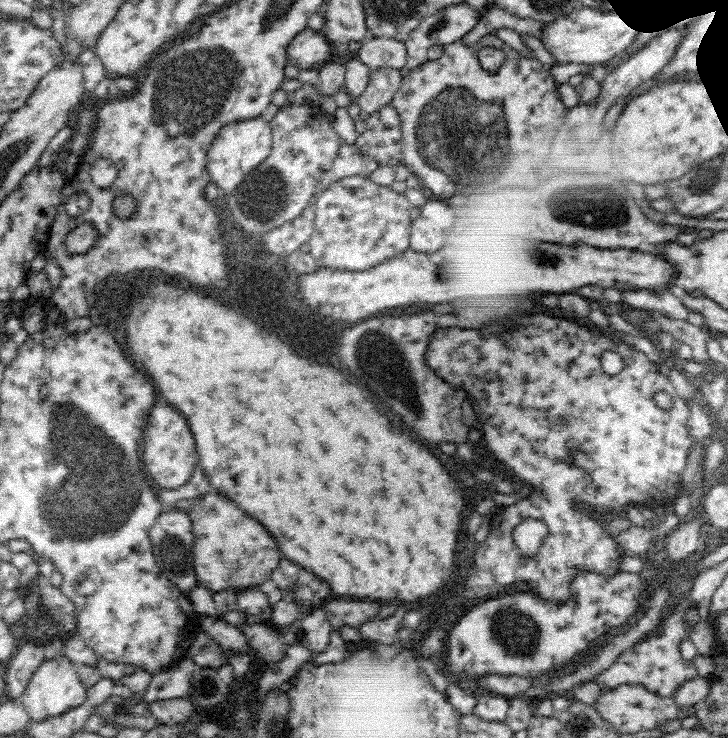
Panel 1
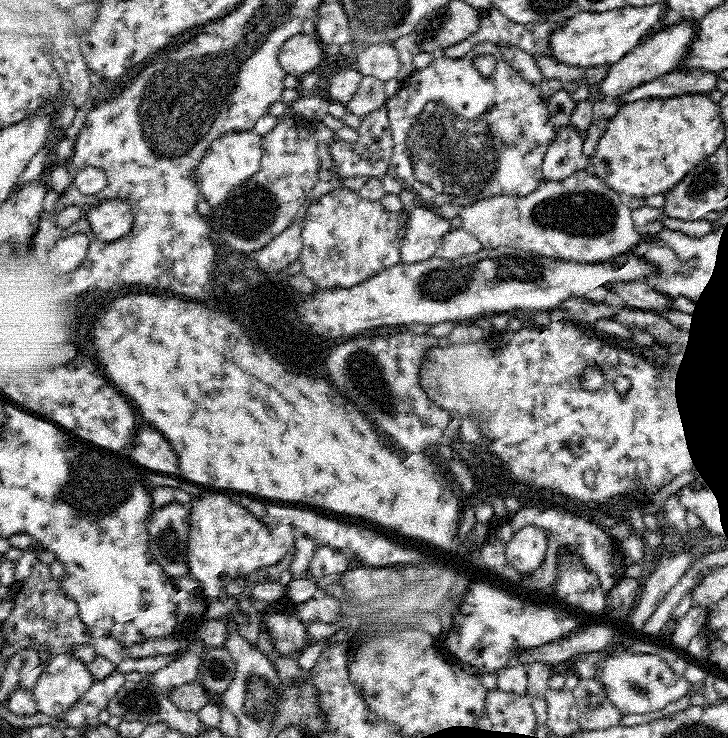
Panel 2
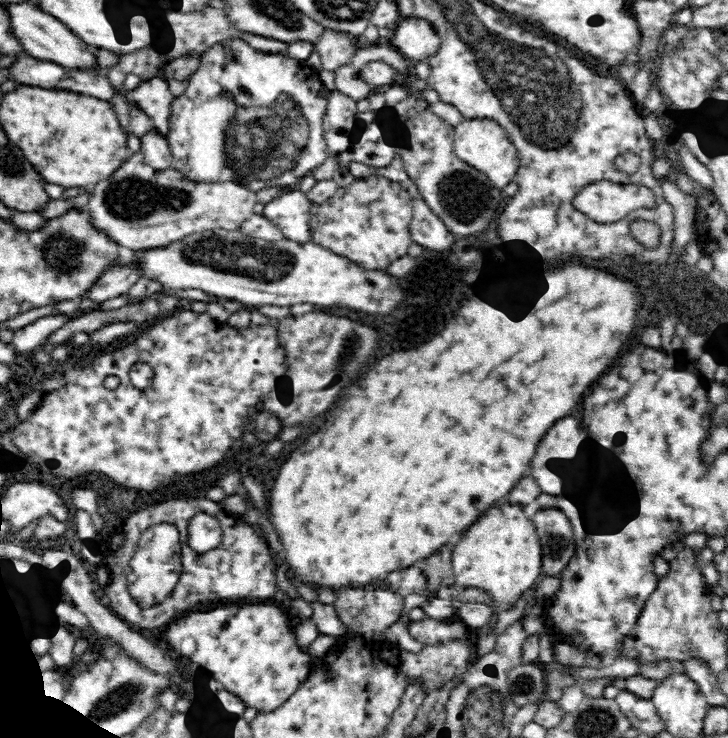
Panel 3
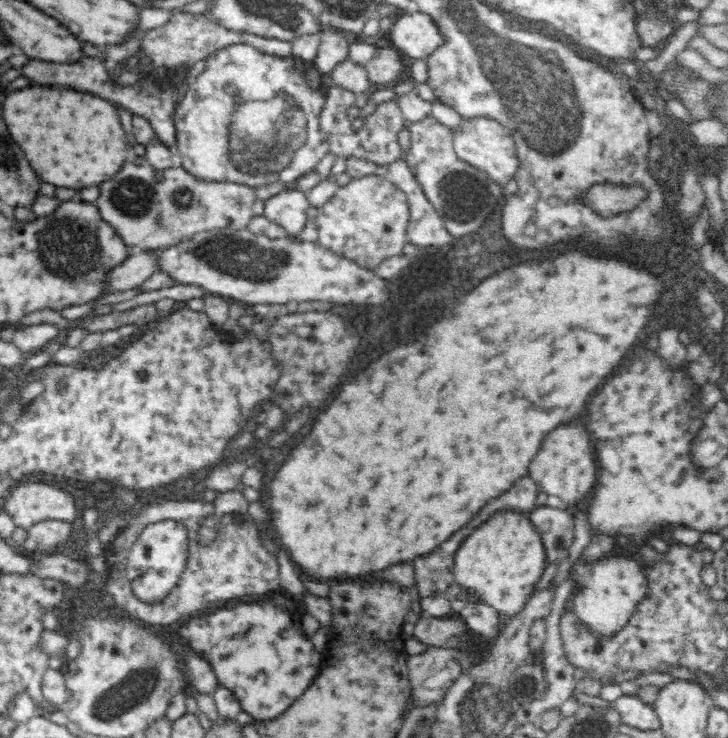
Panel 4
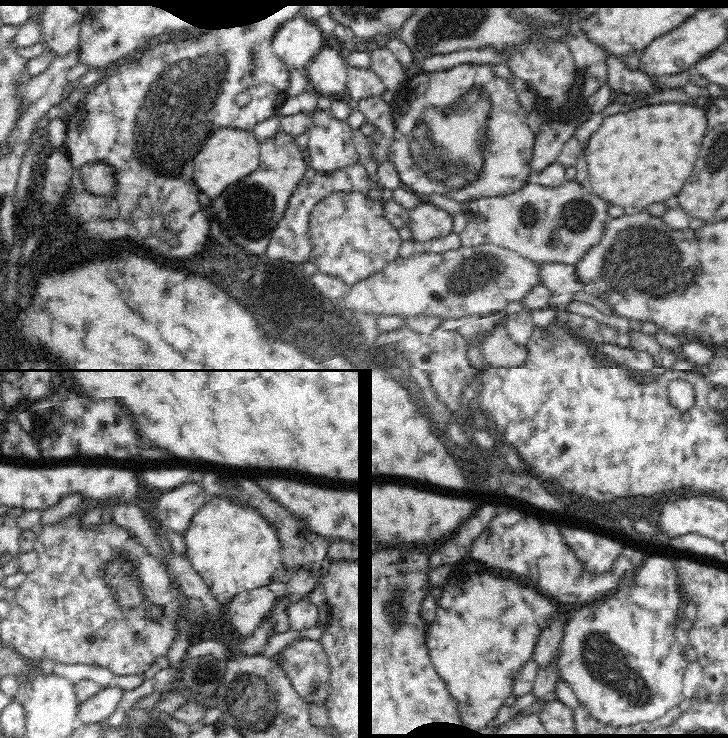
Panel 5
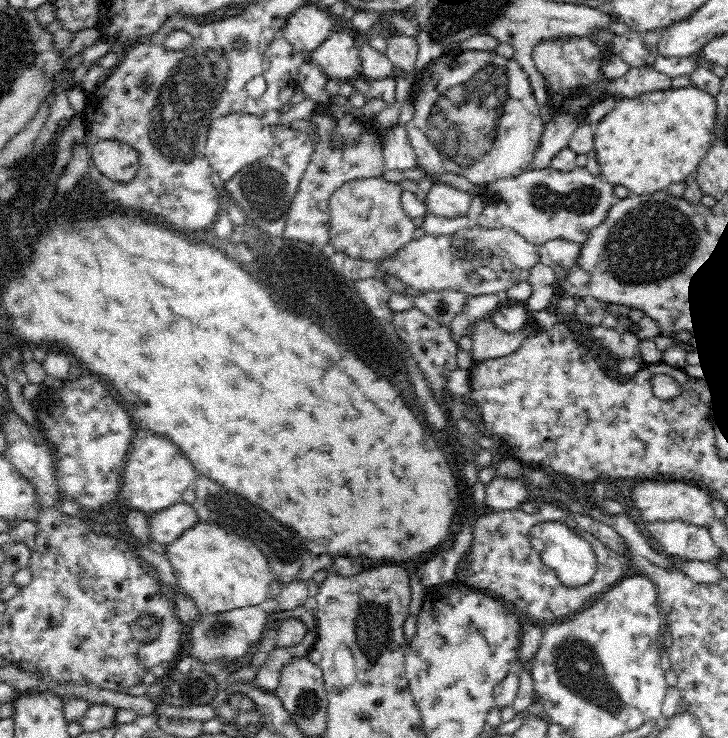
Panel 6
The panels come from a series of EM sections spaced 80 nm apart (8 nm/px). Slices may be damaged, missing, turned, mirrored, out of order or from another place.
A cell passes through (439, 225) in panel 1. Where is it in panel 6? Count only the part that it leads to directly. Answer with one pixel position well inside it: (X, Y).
(442, 199)

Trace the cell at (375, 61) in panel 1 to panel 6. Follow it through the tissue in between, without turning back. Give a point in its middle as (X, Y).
(401, 50)

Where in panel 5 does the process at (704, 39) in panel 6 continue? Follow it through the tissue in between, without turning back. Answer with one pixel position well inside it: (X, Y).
(674, 53)

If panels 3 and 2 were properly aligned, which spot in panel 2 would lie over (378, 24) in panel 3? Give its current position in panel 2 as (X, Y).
(339, 34)

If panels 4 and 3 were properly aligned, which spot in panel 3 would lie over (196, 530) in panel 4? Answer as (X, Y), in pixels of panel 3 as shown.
(196, 530)

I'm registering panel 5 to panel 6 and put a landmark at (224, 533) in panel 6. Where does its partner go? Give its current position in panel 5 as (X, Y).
(233, 513)

